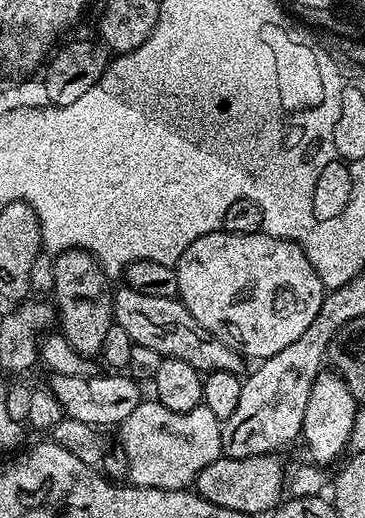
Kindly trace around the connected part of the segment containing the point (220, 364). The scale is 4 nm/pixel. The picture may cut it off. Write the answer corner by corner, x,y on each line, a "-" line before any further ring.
126,285
114,292
114,322
125,333
129,333
135,345
145,345
156,350
164,358
185,361
201,373
209,371
233,372
241,371
244,358
239,352
225,345
219,338
213,338
197,319
188,311
188,307
178,298
145,297
145,293
137,293
137,289

